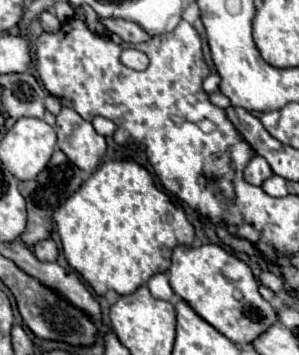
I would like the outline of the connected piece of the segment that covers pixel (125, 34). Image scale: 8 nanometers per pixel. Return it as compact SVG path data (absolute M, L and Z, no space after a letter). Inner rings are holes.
M101 19L101 23L117 33L123 41L129 41L129 43L143 43L147 39L151 39L151 35L147 35L147 31L143 31L137 23L131 23L131 21L123 21L123 19Z

